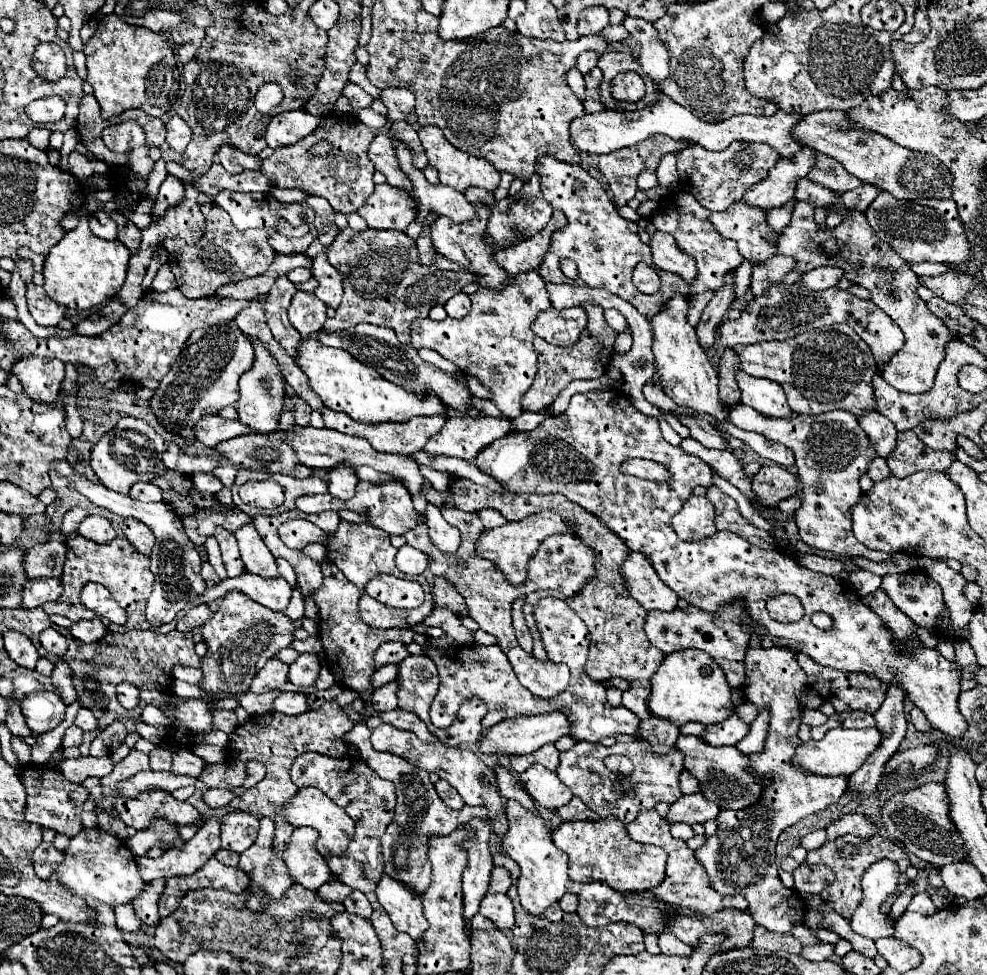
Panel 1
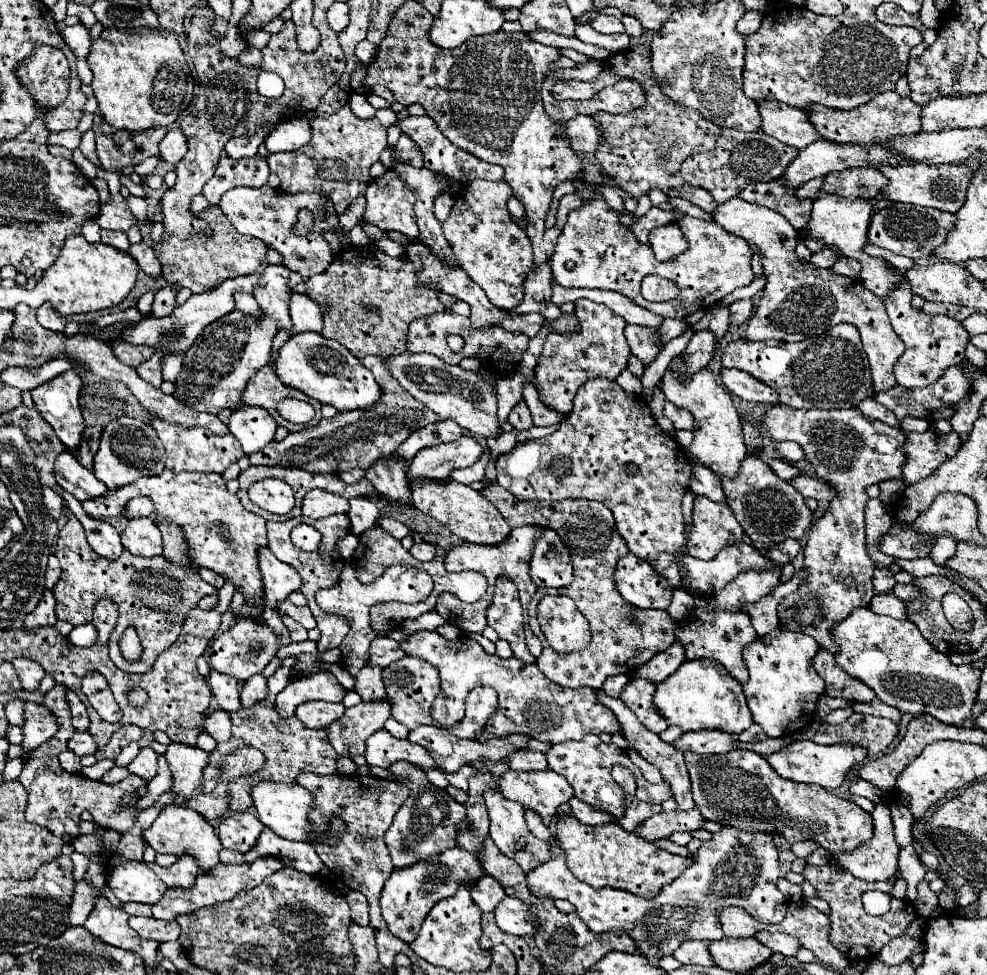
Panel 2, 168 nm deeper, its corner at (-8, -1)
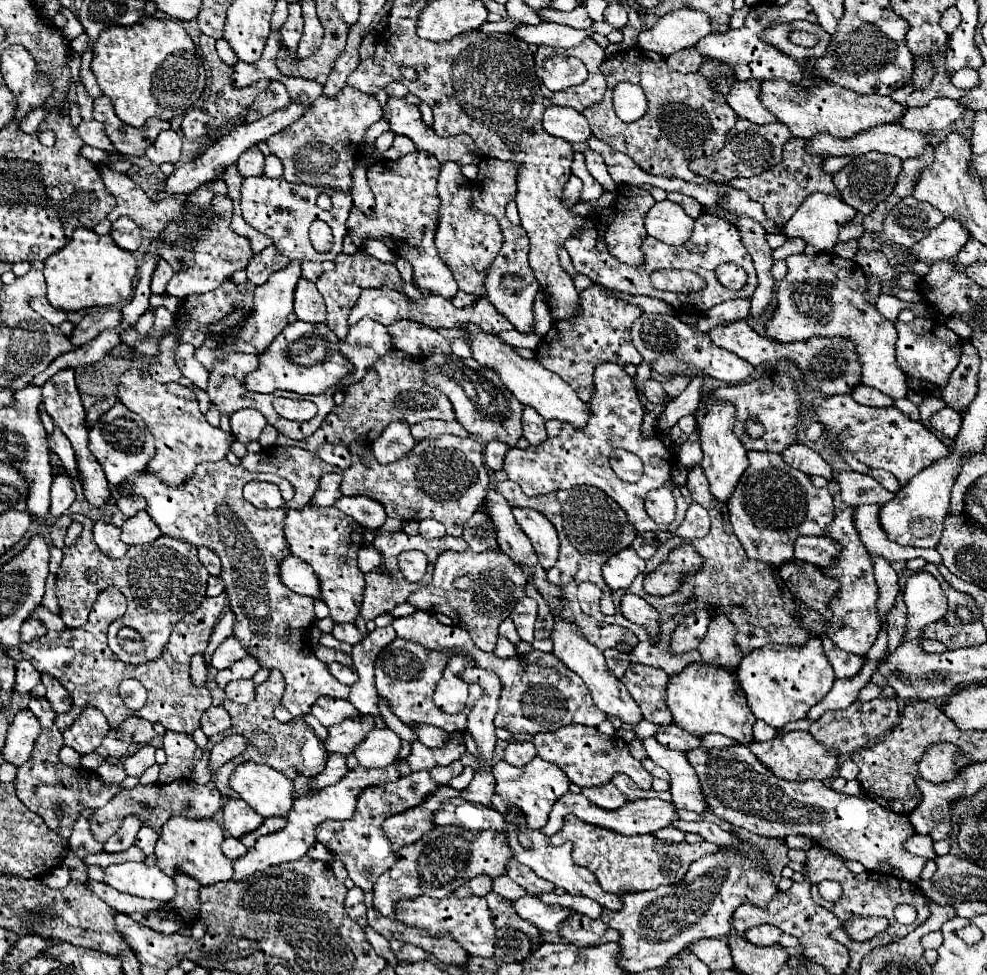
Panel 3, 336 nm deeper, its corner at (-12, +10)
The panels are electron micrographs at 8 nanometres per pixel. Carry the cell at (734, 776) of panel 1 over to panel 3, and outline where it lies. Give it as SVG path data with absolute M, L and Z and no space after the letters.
M736 743L722 749L698 747L686 753L686 757L700 779L708 809L730 825L764 837L788 837L800 833L842 859L862 863L868 871L888 863L890 867L898 867L906 881L914 885L920 883L920 873L926 861L904 849L904 843L916 833L906 815L890 813L888 809L874 805L868 797L842 795L826 787L822 781L778 781L746 745Z

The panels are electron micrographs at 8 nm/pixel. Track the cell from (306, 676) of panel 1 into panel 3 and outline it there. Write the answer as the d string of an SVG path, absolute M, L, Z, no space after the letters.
M306 505L302 509L286 511L286 541L292 555L310 563L320 579L324 603L330 607L330 617L334 623L354 623L358 617L362 595L364 595L364 573L356 565L356 553L364 543L362 527L352 519L342 515L340 509Z

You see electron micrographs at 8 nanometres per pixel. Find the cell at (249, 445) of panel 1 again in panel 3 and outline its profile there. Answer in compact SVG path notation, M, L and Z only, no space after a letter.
M398 349L380 357L366 373L360 383L354 383L346 389L346 397L342 405L336 405L322 421L320 429L302 439L302 449L316 451L322 443L340 443L348 447L352 441L360 445L372 445L374 439L380 437L382 429L392 421L406 421L408 425L426 421L426 419L440 419L440 421L454 421L454 409L450 399L438 391L436 387L424 381L424 363L410 357Z

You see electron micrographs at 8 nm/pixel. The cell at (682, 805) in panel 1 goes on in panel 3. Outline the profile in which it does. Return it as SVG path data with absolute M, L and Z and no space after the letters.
M566 793L566 797L560 797L556 803L554 803L554 809L550 811L550 819L546 823L546 827L542 827L542 833L544 835L554 835L560 827L562 827L562 821L566 815L576 815L578 819L590 823L590 825L598 825L598 827L604 827L604 829L610 829L610 831L616 831L616 833L622 833L622 835L642 835L642 833L654 833L662 827L668 827L674 819L676 819L676 809L672 803L666 803L662 799L642 799L642 801L628 801L624 807L620 809L614 809L614 811L608 811L608 809L602 809L590 801L586 801L586 797L582 797L582 793Z

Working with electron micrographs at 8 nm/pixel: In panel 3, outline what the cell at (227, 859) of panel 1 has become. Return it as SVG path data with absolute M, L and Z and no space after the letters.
M228 837L228 839L224 839L224 843L222 843L222 849L224 849L224 855L228 857L228 859L240 859L242 855L246 855L246 847L240 843L240 839L234 839L234 837Z

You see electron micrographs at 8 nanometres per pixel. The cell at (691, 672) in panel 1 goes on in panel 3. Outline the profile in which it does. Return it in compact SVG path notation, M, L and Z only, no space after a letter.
M704 663L688 665L680 675L670 677L666 703L674 715L674 723L696 737L704 737L706 733L722 733L742 745L750 745L754 741L752 725L756 723L756 717L750 713L732 671Z

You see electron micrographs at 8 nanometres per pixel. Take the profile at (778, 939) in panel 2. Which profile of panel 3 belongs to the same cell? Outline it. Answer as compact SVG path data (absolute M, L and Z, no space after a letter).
M760 925L760 927L754 927L754 929L748 929L744 933L744 939L750 941L752 945L758 945L758 947L768 947L768 945L774 945L780 937L780 929L774 929L772 925Z

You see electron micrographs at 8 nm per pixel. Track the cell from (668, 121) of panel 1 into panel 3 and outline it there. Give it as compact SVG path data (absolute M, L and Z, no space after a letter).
M558 105L544 109L542 127L546 133L566 141L588 141L592 137L582 113Z

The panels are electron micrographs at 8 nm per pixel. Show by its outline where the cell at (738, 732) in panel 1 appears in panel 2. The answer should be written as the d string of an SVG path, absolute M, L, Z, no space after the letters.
M698 730L698 732L684 732L674 746L682 752L692 750L698 754L726 754L738 744L734 734L726 734L722 730Z

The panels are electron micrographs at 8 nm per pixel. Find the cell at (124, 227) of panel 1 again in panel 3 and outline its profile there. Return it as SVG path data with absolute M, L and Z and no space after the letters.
M160 259L158 267L156 267L154 275L152 275L152 293L154 295L164 295L166 293L166 285L168 285L172 275L174 275L172 267L164 259Z

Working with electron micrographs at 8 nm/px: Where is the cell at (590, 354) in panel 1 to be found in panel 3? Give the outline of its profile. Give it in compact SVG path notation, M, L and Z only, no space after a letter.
M590 285L588 289L584 289L580 293L580 303L582 303L582 313L578 317L574 317L572 321L568 323L554 323L552 329L542 337L538 349L536 349L536 359L546 367L550 369L552 373L560 375L578 395L582 395L582 401L590 401L592 395L594 395L594 369L596 365L600 363L618 363L618 365L640 365L642 363L642 355L636 351L636 347L632 345L632 339L630 339L630 327L634 323L636 317L640 317L644 311L638 307L638 305L632 305L624 299L616 299L616 297L608 297L612 293L608 293L604 287L600 285Z

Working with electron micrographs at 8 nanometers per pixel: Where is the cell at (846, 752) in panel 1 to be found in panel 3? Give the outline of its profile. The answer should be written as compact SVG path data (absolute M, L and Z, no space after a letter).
M790 731L784 737L776 737L764 743L750 743L748 749L758 757L762 765L766 765L778 779L784 781L806 781L806 779L828 779L836 771L838 755L830 753L830 749L820 747L808 731Z

